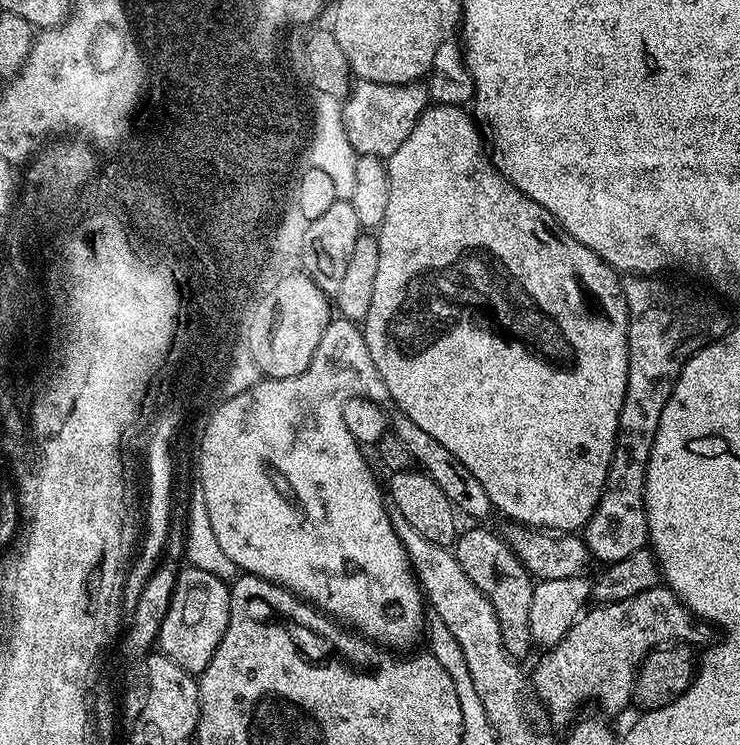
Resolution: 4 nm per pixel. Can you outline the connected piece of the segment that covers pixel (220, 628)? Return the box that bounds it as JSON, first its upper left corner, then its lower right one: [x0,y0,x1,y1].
[159,566,230,674]

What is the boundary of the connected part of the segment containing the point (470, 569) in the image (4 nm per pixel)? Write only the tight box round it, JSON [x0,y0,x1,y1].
[454,526,534,658]

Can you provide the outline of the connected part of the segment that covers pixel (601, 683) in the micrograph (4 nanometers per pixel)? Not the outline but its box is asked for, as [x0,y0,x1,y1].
[530,586,713,725]

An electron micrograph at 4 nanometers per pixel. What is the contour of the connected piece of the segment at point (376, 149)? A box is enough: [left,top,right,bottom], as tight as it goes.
[340,80,430,158]

